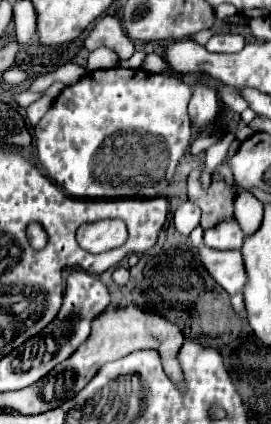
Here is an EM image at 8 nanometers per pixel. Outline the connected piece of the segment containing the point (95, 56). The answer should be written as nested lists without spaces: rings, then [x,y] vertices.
[[[100,47],[90,53],[86,70],[92,72],[92,70],[113,68],[117,65],[118,60],[119,57],[111,49]]]

